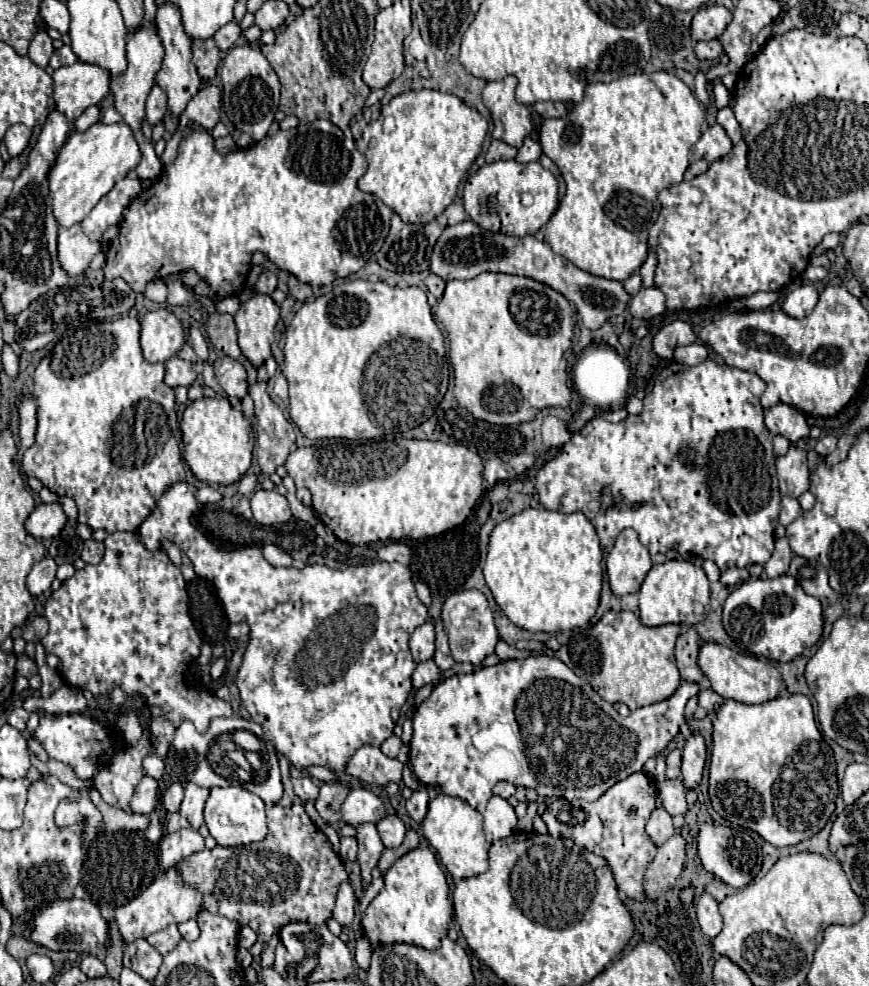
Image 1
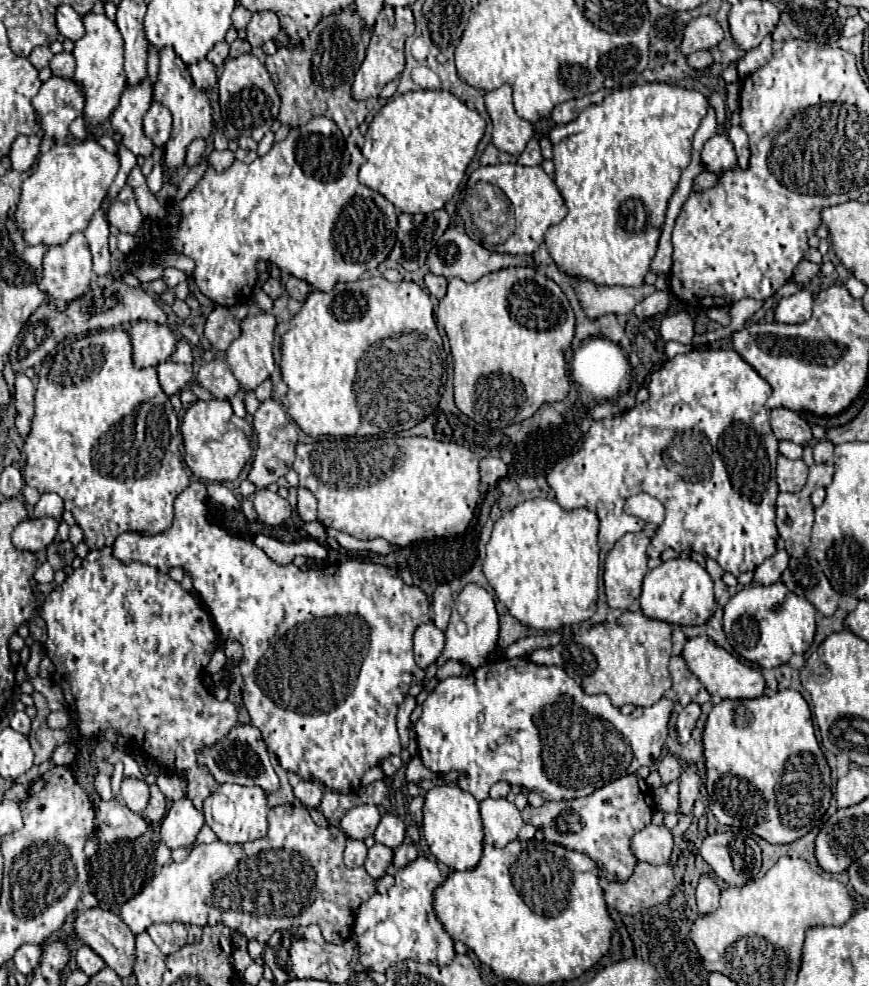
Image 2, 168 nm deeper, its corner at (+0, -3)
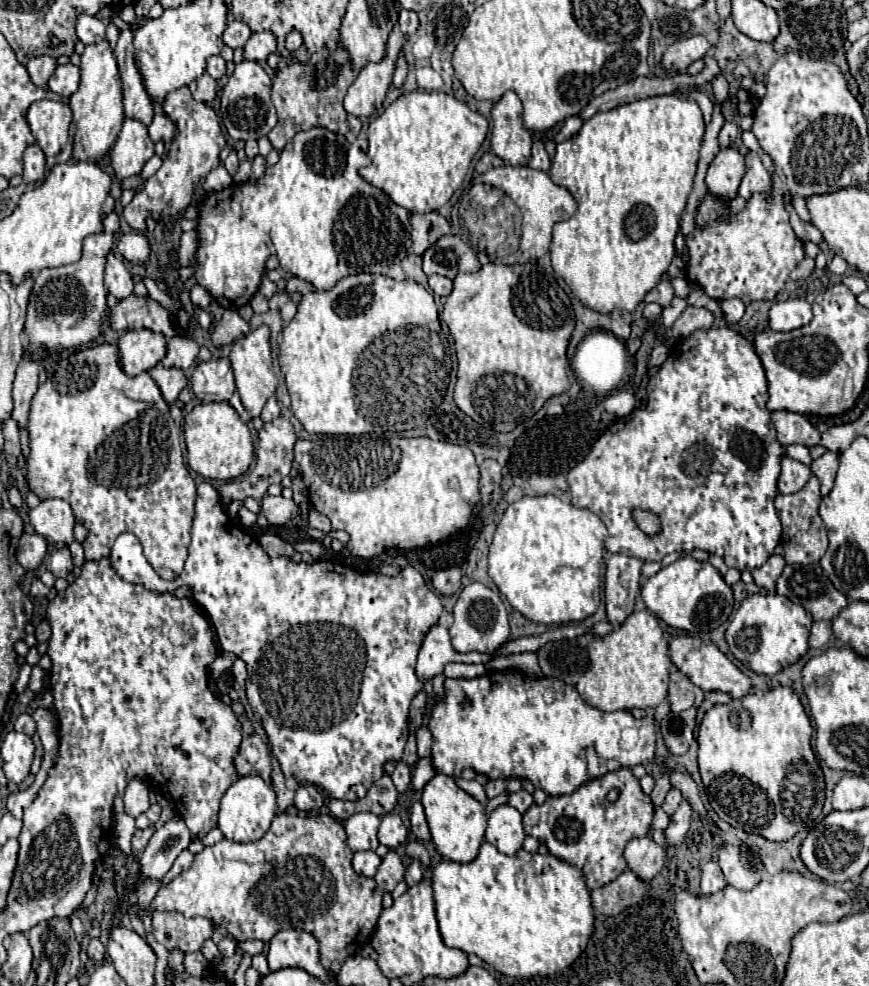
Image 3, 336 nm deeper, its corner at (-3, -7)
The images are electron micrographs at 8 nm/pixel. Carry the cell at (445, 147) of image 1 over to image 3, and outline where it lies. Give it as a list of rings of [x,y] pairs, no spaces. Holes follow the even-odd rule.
[[[412,91],[400,95],[368,129],[372,165],[360,175],[410,213],[430,213],[446,205],[462,185],[472,157],[488,133],[488,121],[446,93]]]

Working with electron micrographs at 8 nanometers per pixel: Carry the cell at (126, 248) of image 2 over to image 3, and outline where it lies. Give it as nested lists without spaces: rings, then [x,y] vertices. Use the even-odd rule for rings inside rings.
[[[112,233],[90,235],[82,243],[82,257],[76,263],[46,267],[34,277],[34,289],[30,295],[30,307],[26,315],[26,335],[28,347],[32,355],[38,355],[44,347],[54,353],[58,349],[80,347],[100,335],[100,325],[106,315],[106,289],[102,283],[106,255],[112,249],[115,236]]]

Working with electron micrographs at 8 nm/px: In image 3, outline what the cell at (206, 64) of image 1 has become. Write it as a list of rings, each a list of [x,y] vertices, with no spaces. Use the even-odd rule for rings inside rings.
[[[204,73],[202,77],[198,77],[198,79],[194,81],[194,85],[192,85],[192,95],[194,95],[194,99],[198,99],[198,101],[212,103],[214,97],[216,97],[216,87],[218,87],[216,79],[212,79],[208,73]]]

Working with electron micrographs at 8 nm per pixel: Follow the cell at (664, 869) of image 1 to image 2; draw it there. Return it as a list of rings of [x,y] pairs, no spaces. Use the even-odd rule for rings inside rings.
[[[637,863],[627,883],[603,883],[607,907],[621,913],[641,913],[649,907],[665,903],[675,889],[673,867]]]

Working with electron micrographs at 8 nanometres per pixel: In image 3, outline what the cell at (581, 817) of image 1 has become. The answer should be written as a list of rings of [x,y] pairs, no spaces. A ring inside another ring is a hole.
[[[622,769],[582,785],[572,795],[548,797],[542,805],[530,805],[524,813],[524,831],[544,843],[552,855],[580,867],[586,875],[586,885],[592,891],[614,881],[628,869],[624,847],[630,839],[648,833],[652,815],[654,805],[640,789],[640,781],[630,769]],[[612,789],[618,791],[616,801],[608,799]]]

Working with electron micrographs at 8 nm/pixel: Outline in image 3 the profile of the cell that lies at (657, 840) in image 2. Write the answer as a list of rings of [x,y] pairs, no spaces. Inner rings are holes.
[[[638,837],[632,839],[626,845],[624,859],[628,867],[640,877],[650,881],[654,875],[658,875],[666,861],[666,849],[658,843],[654,843],[652,837]]]

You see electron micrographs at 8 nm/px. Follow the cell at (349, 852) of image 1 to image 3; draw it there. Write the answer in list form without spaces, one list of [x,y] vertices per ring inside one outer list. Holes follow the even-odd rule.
[[[358,851],[354,853],[354,861],[352,861],[354,871],[364,877],[374,877],[378,863],[380,863],[380,857],[374,851]]]

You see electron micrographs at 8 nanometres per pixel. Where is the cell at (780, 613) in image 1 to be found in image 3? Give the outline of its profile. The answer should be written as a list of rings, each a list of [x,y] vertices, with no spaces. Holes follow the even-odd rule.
[[[756,593],[746,597],[734,619],[726,629],[726,643],[732,655],[754,673],[774,675],[780,669],[796,663],[808,651],[808,637],[812,615],[802,607],[778,593]]]

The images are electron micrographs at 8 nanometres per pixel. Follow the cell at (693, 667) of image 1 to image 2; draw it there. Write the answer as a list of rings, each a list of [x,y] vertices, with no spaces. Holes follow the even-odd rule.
[[[681,655],[677,657],[671,657],[671,663],[669,663],[669,673],[671,673],[671,679],[673,679],[673,691],[677,693],[677,703],[681,703],[683,707],[695,699],[697,691],[701,689],[701,683],[699,679],[687,669],[685,661]]]

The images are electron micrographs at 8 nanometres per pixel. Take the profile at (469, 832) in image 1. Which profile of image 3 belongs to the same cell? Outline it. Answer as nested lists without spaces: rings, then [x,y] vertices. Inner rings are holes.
[[[436,773],[432,781],[424,787],[422,791],[422,805],[426,811],[428,827],[432,833],[432,843],[436,851],[456,863],[470,863],[476,859],[478,849],[484,841],[484,831],[486,831],[486,809],[482,803],[478,803],[474,797],[466,795],[456,783],[442,773]]]

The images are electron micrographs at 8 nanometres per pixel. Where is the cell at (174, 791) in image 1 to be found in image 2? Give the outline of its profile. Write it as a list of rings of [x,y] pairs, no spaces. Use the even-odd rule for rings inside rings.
[[[149,785],[151,789],[151,797],[149,797],[149,805],[147,809],[141,813],[145,821],[161,821],[165,817],[165,811],[167,811],[167,805],[165,805],[165,795],[159,791],[157,785]]]

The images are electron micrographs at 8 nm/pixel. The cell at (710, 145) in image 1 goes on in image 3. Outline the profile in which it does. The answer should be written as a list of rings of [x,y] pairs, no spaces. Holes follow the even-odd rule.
[[[724,147],[718,151],[718,155],[708,167],[706,173],[708,191],[718,197],[732,199],[738,193],[738,183],[742,181],[744,173],[746,173],[744,155],[740,155],[736,147]]]

